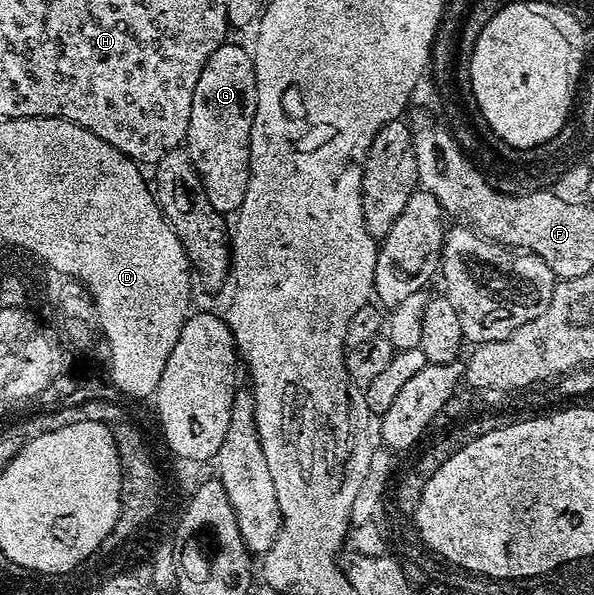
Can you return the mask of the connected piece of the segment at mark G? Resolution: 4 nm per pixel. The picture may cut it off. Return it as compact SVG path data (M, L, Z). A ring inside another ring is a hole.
M223 43L204 63L200 80L192 94L192 116L188 119L188 131L184 148L190 154L190 162L204 183L208 203L223 215L237 214L244 203L244 191L248 191L250 178L250 140L252 123L256 119L256 71L251 50L242 45Z

